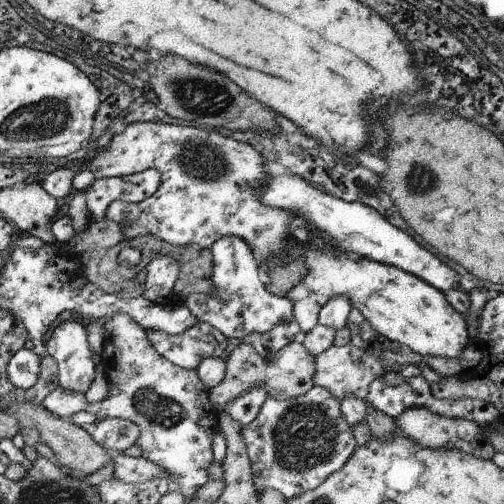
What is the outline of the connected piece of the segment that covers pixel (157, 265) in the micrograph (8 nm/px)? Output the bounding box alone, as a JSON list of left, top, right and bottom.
[143,256,179,306]

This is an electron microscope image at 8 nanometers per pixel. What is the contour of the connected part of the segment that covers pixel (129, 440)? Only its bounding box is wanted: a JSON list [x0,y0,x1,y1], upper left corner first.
[91,418,139,452]

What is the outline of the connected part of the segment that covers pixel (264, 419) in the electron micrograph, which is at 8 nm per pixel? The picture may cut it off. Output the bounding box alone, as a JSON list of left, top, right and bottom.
[241,386,357,500]

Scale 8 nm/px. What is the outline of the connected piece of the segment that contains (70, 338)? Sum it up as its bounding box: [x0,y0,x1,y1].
[43,322,95,394]

